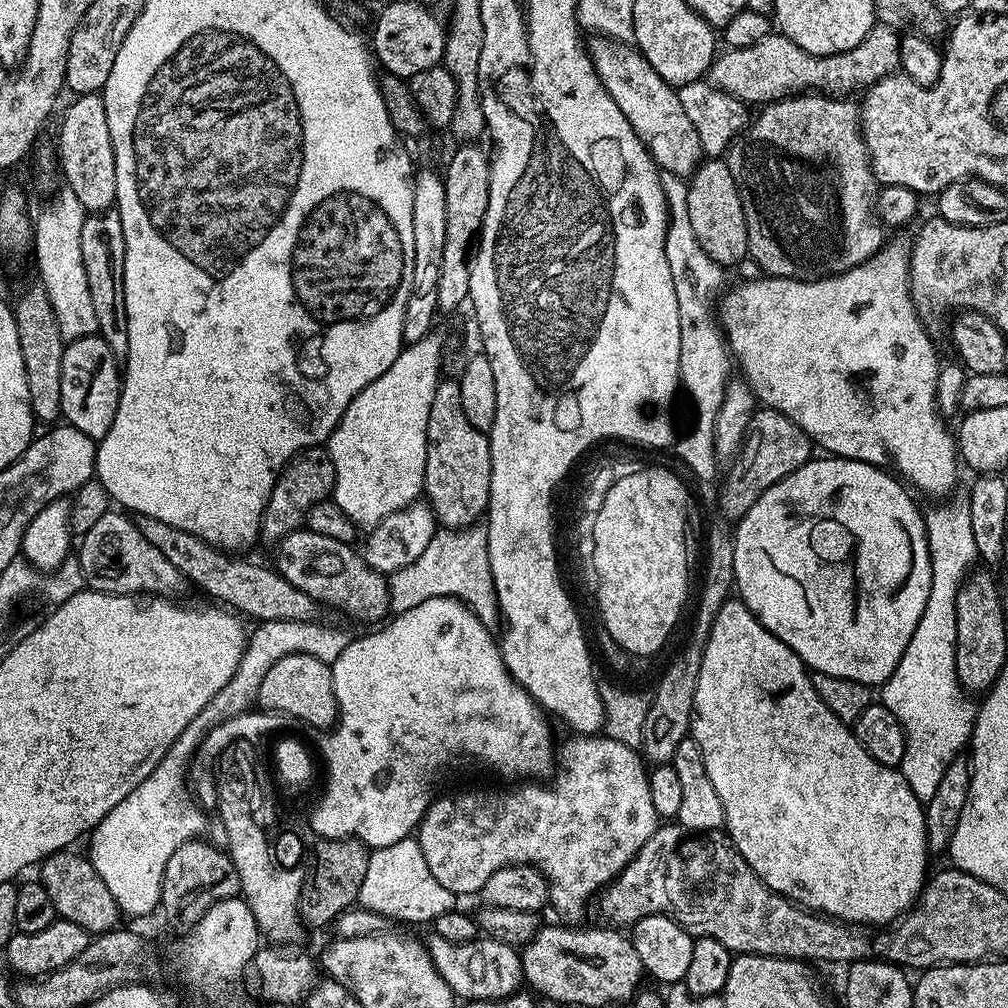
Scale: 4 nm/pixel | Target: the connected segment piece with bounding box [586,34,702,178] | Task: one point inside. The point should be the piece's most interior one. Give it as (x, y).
(652, 106)

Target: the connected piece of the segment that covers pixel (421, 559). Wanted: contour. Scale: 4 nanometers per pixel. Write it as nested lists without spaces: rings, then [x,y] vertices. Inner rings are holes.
[[[477,522],[466,528],[438,530],[426,550],[414,558],[410,565],[391,573],[387,582],[388,606],[393,613],[399,614],[414,606],[422,606],[422,602],[430,598],[454,596],[475,611],[485,628],[496,630],[496,627],[501,627],[500,602],[490,574],[488,529],[483,523]]]

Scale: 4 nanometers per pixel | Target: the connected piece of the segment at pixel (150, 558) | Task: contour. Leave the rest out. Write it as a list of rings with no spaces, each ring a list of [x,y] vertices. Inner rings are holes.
[[[116,510],[102,514],[96,525],[83,533],[78,549],[86,585],[94,592],[110,592],[114,596],[133,594],[168,594],[186,584],[184,574],[169,562],[165,555],[143,537],[135,519],[123,516]]]

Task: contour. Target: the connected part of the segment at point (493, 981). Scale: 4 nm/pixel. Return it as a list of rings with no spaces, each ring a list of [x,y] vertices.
[[[435,934],[429,935],[426,947],[438,974],[450,986],[453,997],[464,996],[465,1001],[470,1000],[501,1000],[504,996],[511,996],[513,992],[521,987],[523,977],[523,966],[520,964],[521,953],[517,949],[506,946],[497,940],[477,938],[465,944],[446,942],[446,938]]]

